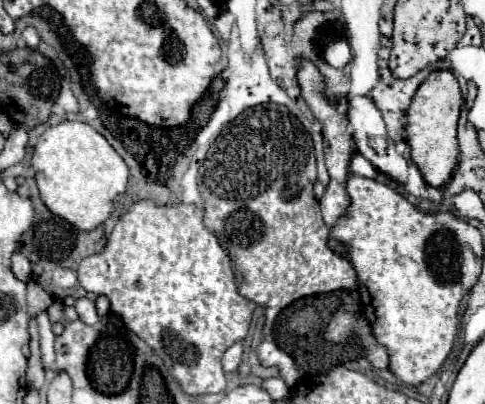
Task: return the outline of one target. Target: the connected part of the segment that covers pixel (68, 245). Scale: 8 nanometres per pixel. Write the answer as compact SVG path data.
M28 177L28 179L18 187L18 193L20 193L22 197L28 197L28 199L32 201L32 205L34 205L34 211L36 211L36 219L34 219L34 225L32 225L30 233L26 231L26 233L22 235L22 239L18 241L18 251L24 253L24 255L30 259L30 263L32 263L32 279L34 279L36 283L40 283L40 285L42 285L54 299L58 299L58 301L62 301L62 297L68 297L68 295L72 295L74 299L88 297L88 299L96 301L96 295L84 291L80 285L70 287L70 289L58 287L58 285L52 281L52 273L54 273L54 269L58 269L58 267L66 267L66 269L72 269L72 271L74 271L74 269L78 267L78 263L80 263L86 255L98 253L98 251L100 251L100 245L104 243L104 237L106 237L106 235L104 235L104 227L96 227L94 231L82 233L82 231L76 231L76 229L74 229L70 223L66 223L64 219L52 215L52 213L46 209L46 205L42 203L42 199L40 199L40 195L38 195L38 189L36 189L36 181L34 181L32 177Z

